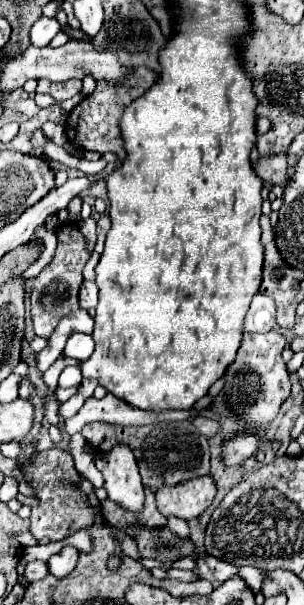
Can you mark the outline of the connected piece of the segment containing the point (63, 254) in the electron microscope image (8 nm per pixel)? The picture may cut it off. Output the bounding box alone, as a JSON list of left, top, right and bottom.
[31,224,91,338]

